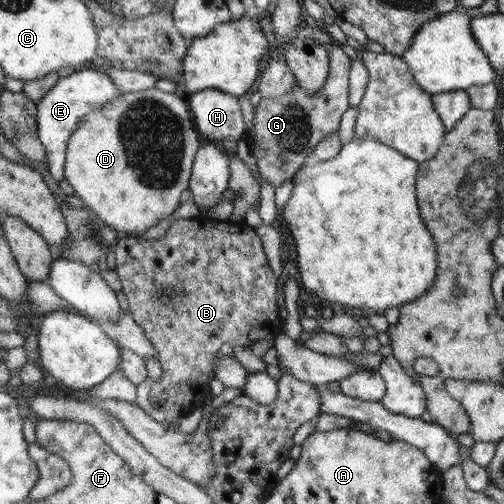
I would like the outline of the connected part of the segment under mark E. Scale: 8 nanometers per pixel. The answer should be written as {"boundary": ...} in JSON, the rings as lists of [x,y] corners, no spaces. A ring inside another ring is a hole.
{"boundary":[[[89,67],[80,71],[76,70],[64,78],[59,77],[54,88],[48,90],[42,100],[36,102],[38,105],[38,116],[36,116],[38,137],[40,137],[40,141],[48,153],[48,168],[54,180],[60,182],[63,179],[68,140],[70,140],[72,132],[80,126],[82,118],[92,114],[92,112],[100,112],[106,104],[114,102],[122,94],[124,91],[118,89],[118,85],[102,68],[93,69]]]}

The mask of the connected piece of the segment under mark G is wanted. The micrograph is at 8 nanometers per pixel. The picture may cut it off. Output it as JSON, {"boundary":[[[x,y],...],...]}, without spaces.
{"boundary":[[[334,44],[328,52],[330,73],[324,88],[318,94],[307,95],[303,88],[294,86],[288,94],[278,98],[261,98],[255,108],[253,126],[246,131],[247,142],[254,154],[262,184],[267,181],[273,186],[284,183],[294,177],[304,164],[306,156],[314,152],[314,147],[328,134],[338,130],[342,114],[349,106],[349,74],[353,59],[342,51],[339,44]]]}

